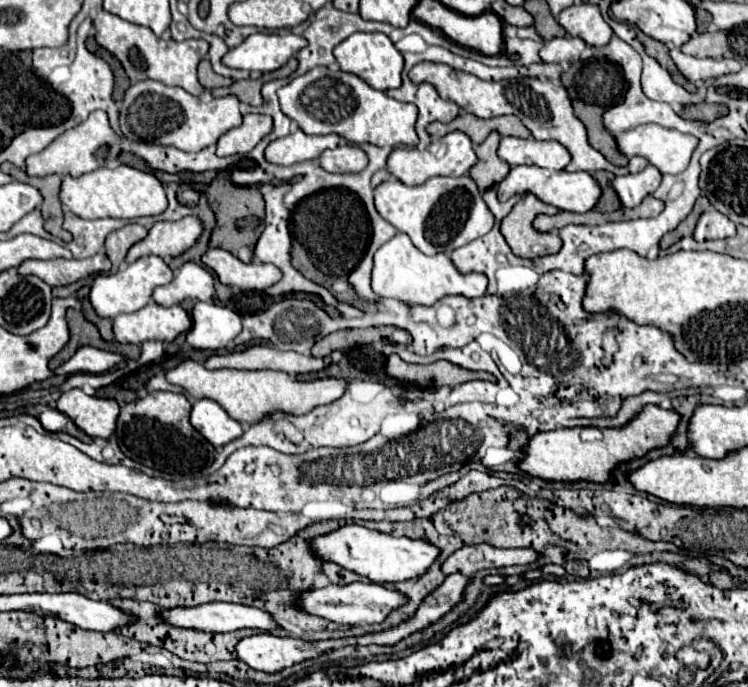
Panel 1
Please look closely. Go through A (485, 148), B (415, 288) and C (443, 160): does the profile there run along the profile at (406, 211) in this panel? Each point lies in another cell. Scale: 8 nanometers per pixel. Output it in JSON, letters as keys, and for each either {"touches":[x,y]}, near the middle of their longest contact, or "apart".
{"A":{"touches":[475,182]},"B":{"touches":[418,247]},"C":{"touches":[427,179]}}

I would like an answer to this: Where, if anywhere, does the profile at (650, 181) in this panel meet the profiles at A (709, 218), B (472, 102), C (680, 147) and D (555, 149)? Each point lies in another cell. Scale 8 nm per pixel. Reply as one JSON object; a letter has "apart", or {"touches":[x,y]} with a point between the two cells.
{"A":"apart","B":{"touches":[631,172]},"C":{"touches":[655,167]},"D":"apart"}

